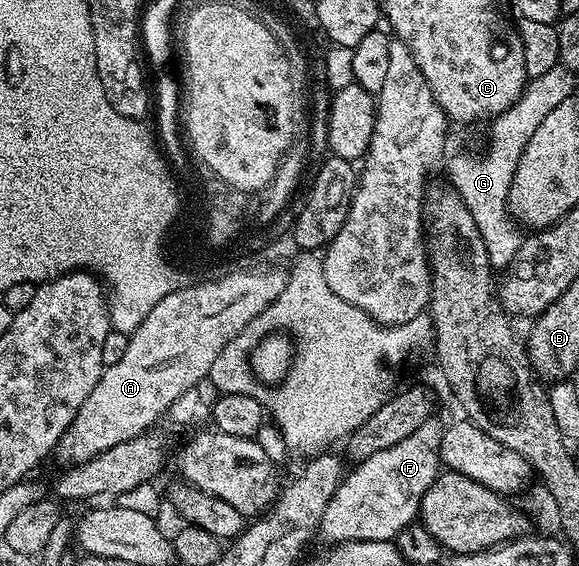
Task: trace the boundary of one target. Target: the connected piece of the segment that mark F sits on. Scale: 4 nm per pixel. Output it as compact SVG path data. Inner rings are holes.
M426 420L408 438L390 446L390 450L370 454L366 462L355 465L345 475L328 499L326 514L322 514L320 519L319 535L324 535L329 545L355 540L395 541L397 534L419 517L420 502L442 471L440 443L444 428L437 420Z

